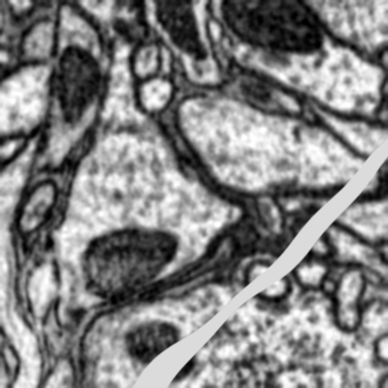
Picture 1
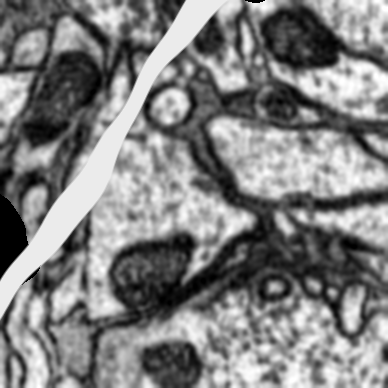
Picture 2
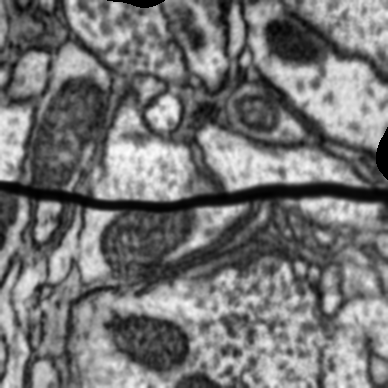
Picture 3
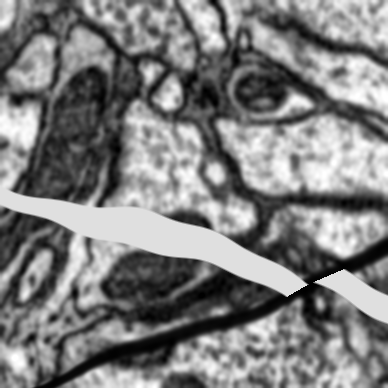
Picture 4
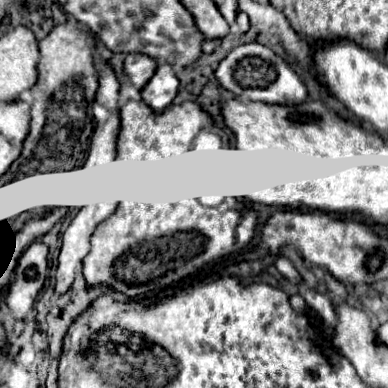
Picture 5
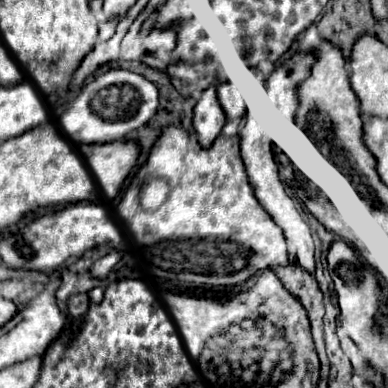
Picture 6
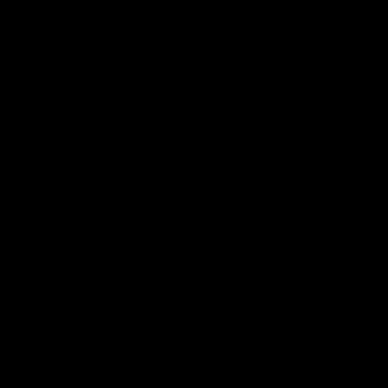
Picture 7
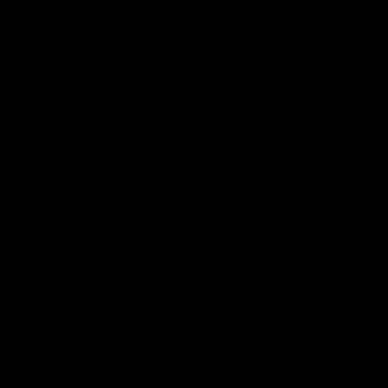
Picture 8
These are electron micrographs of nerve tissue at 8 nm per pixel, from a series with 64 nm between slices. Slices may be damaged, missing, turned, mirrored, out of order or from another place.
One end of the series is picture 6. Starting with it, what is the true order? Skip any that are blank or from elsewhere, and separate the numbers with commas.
6, 5, 4, 3, 2, 1

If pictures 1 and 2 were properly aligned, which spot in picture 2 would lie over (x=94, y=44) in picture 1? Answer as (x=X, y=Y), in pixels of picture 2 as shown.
(x=96, y=45)

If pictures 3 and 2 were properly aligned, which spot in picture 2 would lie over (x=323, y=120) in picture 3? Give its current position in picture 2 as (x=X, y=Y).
(x=333, y=105)

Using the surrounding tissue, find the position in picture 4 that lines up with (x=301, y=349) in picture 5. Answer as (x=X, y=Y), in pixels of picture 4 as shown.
(x=289, y=326)

